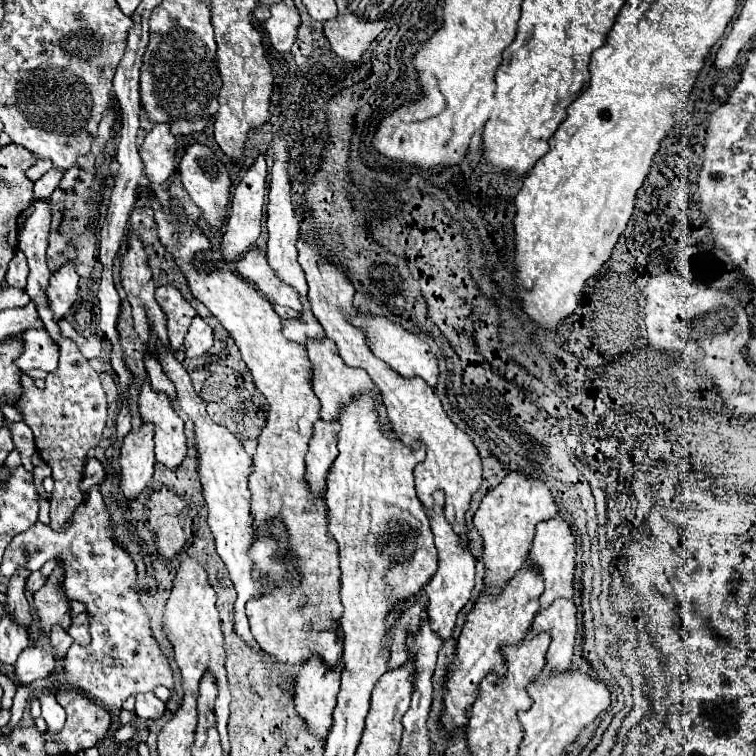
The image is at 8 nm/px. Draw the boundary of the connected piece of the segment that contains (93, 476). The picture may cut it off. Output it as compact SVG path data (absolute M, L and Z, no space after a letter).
M87 459L87 465L85 465L85 477L81 481L81 489L87 493L91 487L95 485L101 485L105 481L105 469L101 465L99 459Z

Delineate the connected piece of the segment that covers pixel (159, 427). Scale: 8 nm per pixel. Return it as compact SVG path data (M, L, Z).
M149 383L143 385L139 397L139 413L143 421L155 425L155 457L161 465L175 471L187 455L187 439L183 433L183 419L173 409L163 393L155 393Z

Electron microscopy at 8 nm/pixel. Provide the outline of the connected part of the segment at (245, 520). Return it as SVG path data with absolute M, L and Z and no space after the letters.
M159 343L159 361L161 361L167 377L177 387L177 405L179 405L181 415L185 415L187 419L191 419L195 423L195 443L199 449L199 477L203 483L203 497L209 505L209 527L211 527L211 533L215 535L217 553L223 559L223 563L229 571L229 577L237 589L237 599L233 605L235 631L255 653L261 653L259 643L255 641L255 637L251 637L249 621L245 615L247 601L265 593L265 587L253 577L253 561L249 557L249 549L257 537L255 525L253 525L253 513L251 513L251 491L247 485L247 479L251 475L251 455L243 449L241 441L233 433L229 433L227 429L223 429L215 421L211 421L211 417L205 411L203 399L195 393L195 389L191 385L189 373L183 369L183 365L175 359L175 355L171 351L163 349L161 343Z

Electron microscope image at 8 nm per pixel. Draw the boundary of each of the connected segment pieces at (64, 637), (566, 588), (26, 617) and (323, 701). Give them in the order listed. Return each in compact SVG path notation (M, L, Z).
M59 625L55 629L51 629L51 645L55 647L55 651L59 653L65 653L69 647L71 647L71 637L67 635L65 629L59 629Z
M557 513L555 517L549 517L547 521L541 521L537 525L537 533L533 539L533 547L529 551L527 561L539 567L543 579L545 579L545 591L541 595L541 607L549 607L557 597L571 597L573 595L573 577L575 577L575 535L569 527L569 523Z
M19 571L11 577L11 583L9 583L9 591L7 591L7 599L9 599L9 613L13 613L15 621L19 621L19 625L23 625L23 629L29 633L29 627L33 623L33 613L31 613L31 607L25 599L25 579L29 577L29 571Z
M313 657L307 665L301 667L301 671L295 677L297 679L297 695L295 695L293 705L295 705L297 717L307 725L307 729L311 729L313 735L319 737L319 741L323 741L323 745L325 745L327 733L331 731L331 725L333 725L333 709L337 703L341 671L343 671L343 663L329 671L319 657Z

